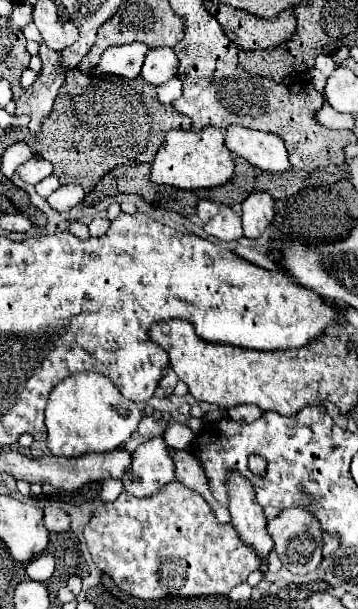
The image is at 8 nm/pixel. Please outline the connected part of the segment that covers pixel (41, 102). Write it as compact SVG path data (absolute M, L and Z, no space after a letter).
M46 44L40 46L42 74L38 80L16 100L16 114L28 114L30 122L27 125L30 132L38 132L42 124L42 116L52 110L58 88L66 80L66 68L62 66L60 52L52 52Z

